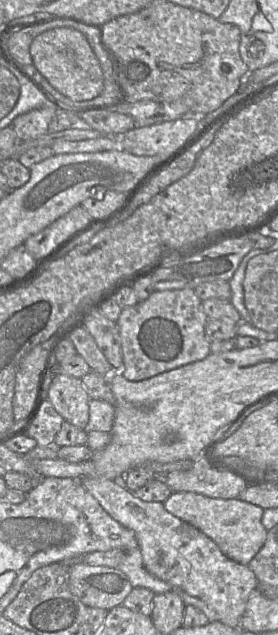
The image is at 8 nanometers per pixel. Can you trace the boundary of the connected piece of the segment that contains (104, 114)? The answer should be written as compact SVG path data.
M92 110L79 115L92 129L102 135L121 137L125 132L135 128L135 121L130 115L117 111Z

